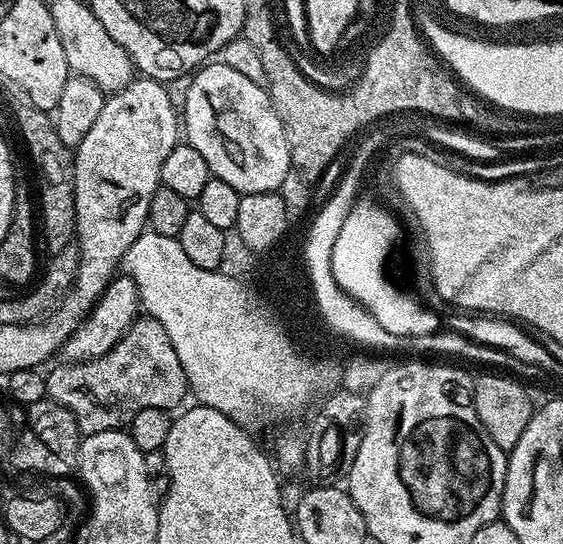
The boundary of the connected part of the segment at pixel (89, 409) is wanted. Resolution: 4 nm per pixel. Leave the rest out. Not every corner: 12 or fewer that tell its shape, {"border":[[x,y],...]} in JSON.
{"border":[[136,318],[110,353],[44,375],[81,436],[190,391],[170,333]]}

